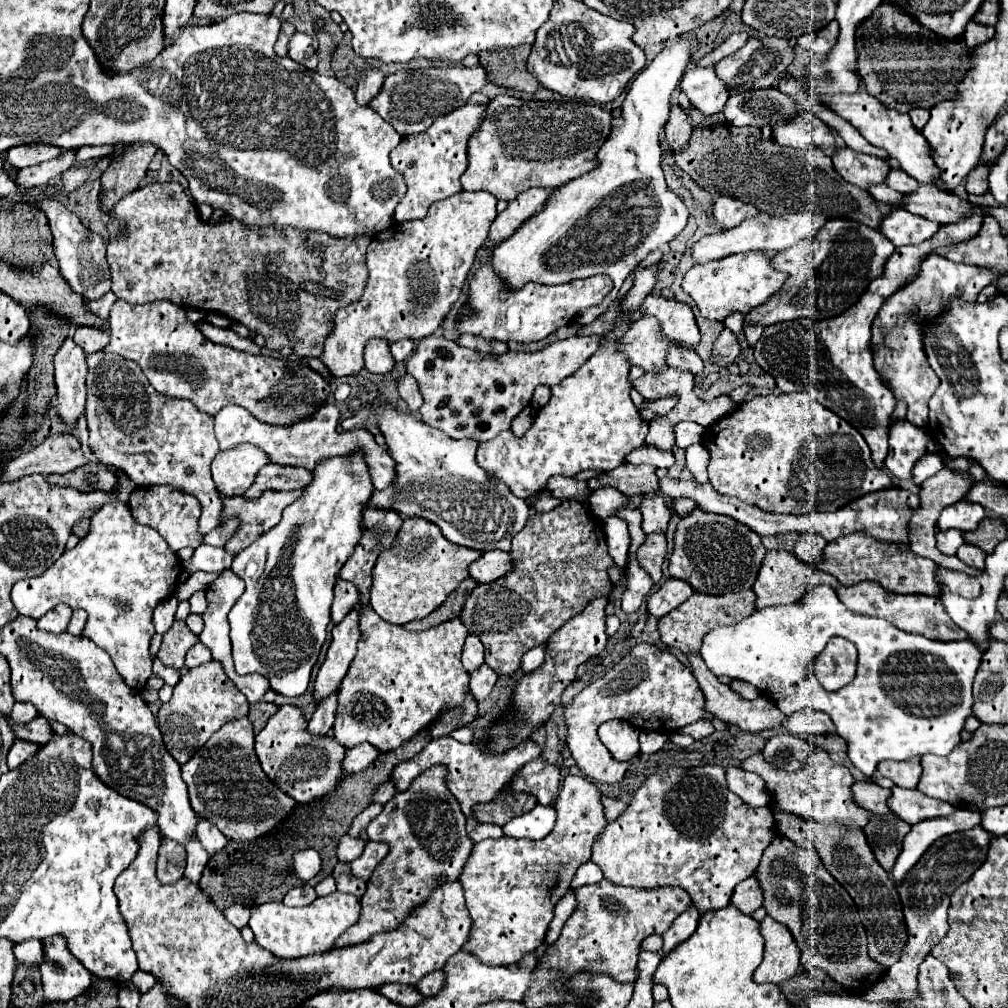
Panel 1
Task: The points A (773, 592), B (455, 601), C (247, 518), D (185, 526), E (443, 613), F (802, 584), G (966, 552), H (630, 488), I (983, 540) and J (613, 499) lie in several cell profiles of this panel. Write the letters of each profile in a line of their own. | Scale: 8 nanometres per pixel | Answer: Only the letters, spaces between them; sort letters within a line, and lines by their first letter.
A F
B E
C
D
G
H
I
J

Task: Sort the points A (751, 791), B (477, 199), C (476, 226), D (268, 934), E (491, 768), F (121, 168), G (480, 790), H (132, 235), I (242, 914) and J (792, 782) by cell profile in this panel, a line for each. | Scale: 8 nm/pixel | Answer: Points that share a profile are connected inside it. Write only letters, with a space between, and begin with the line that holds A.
A
B C
D
E G
F
H
I
J

